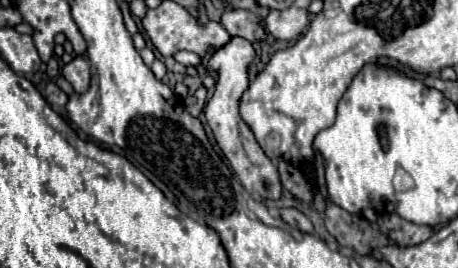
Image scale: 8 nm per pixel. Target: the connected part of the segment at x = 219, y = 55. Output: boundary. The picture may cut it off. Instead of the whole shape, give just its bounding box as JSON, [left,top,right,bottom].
[204,37,282,201]

